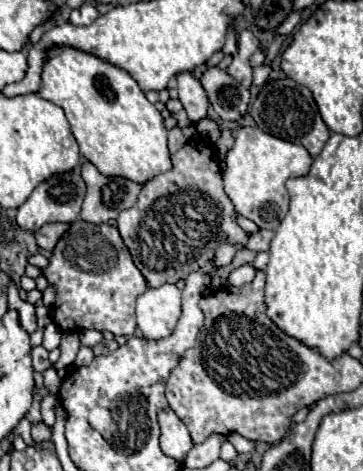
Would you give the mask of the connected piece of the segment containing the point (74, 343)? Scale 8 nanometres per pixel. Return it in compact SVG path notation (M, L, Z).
M68 331L68 333L62 333L62 343L60 343L60 359L56 363L52 363L54 369L62 369L62 367L68 367L72 365L72 361L76 359L76 353L80 349L80 339L78 339L78 333L76 331Z

